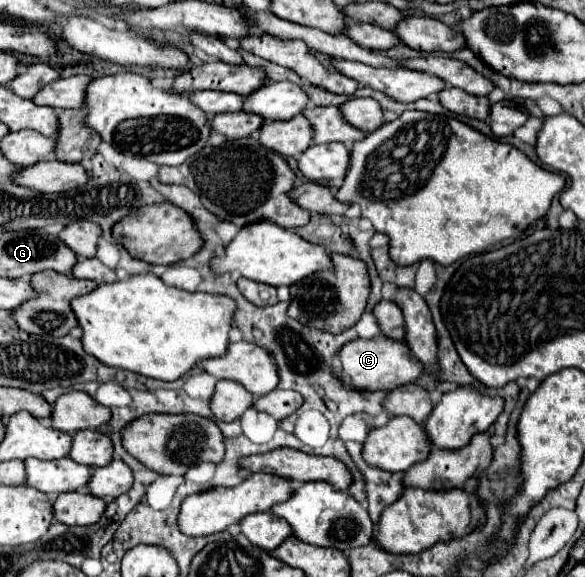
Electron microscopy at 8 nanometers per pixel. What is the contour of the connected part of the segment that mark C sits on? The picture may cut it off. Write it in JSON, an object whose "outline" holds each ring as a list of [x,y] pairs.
{"outline":[[[383,335],[375,339],[353,339],[353,343],[345,343],[345,347],[341,347],[337,353],[337,359],[341,361],[341,371],[337,377],[345,387],[357,391],[391,391],[393,387],[415,381],[423,373],[421,363],[409,355],[409,349],[403,341],[385,339]]]}

